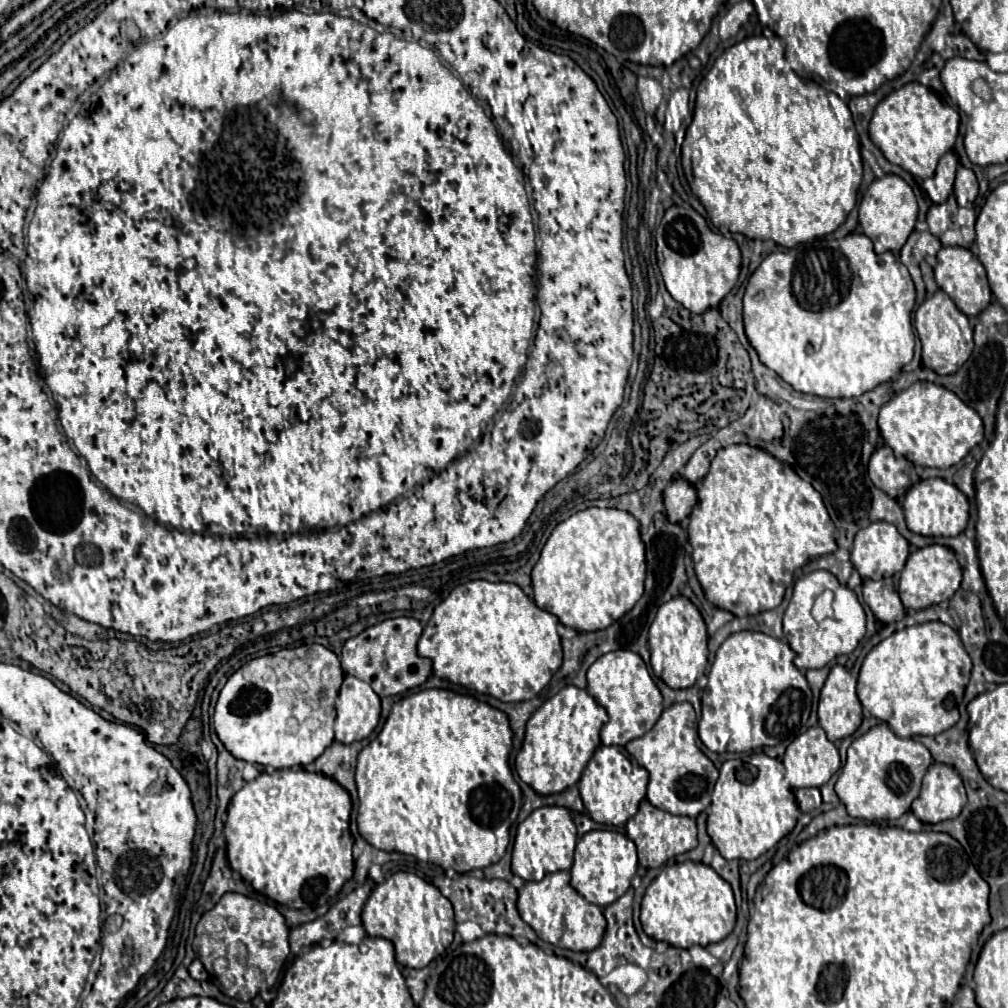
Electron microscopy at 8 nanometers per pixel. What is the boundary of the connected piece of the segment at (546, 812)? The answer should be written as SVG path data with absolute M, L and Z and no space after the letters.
M540 807L532 811L516 831L512 847L512 873L524 881L540 881L546 873L572 867L576 847L576 825L564 807Z

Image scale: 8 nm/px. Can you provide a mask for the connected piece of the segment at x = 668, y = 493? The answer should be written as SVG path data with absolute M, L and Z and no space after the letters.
M678 477L664 489L664 509L670 523L680 523L686 519L696 505L696 491L694 487Z

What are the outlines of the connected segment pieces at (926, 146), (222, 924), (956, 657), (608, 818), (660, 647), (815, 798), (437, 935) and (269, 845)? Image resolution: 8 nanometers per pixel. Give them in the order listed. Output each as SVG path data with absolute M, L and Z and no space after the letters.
M908 83L878 103L868 131L872 143L890 163L926 179L934 175L938 159L954 147L958 127L960 115L956 109L942 103L928 87L920 83Z
M226 893L216 907L206 911L198 921L194 951L210 975L208 979L224 995L250 1001L276 983L278 971L290 953L288 925L268 903L260 903L240 893Z
M930 621L892 633L866 655L858 675L858 699L864 709L868 709L876 719L888 723L890 729L900 737L938 735L958 721L958 707L962 703L970 671L972 661L958 637L958 631L942 621Z
M600 745L594 757L588 761L582 779L578 783L582 803L592 821L604 825L624 825L636 811L640 801L646 797L648 771L640 767L632 757L626 755L622 747Z
M682 595L660 605L654 623L650 625L650 665L656 677L660 677L672 689L688 689L704 675L708 663L708 633L706 623L698 609Z
M801 788L796 791L798 806L802 811L812 811L822 803L822 797L818 788Z
M392 873L374 887L362 909L362 925L370 937L384 937L394 943L396 961L404 967L422 969L452 943L454 911L450 901L430 883L414 873Z
M282 769L282 771L276 771L272 775L268 773L262 773L258 779L254 781L248 781L230 801L228 805L228 819L224 823L224 837L226 837L226 845L228 845L228 851L226 851L226 857L228 857L228 865L238 871L258 893L270 897L272 901L280 903L280 905L286 905L290 909L306 909L306 907L318 907L318 905L324 905L328 903L328 899L336 897L338 891L342 889L342 885L352 879L354 875L354 857L352 857L352 835L350 835L350 829L348 829L348 821L350 821L350 809L352 809L352 803L350 803L350 795L348 791L344 791L344 787L340 787L334 779L328 779L326 775L320 775L320 773L308 773L304 769Z

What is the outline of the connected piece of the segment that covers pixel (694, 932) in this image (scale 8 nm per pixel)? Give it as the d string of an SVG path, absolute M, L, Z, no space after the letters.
M684 861L662 869L648 885L640 913L642 929L656 941L666 941L672 947L690 949L692 945L710 945L722 941L736 923L736 905L732 887L708 865Z

